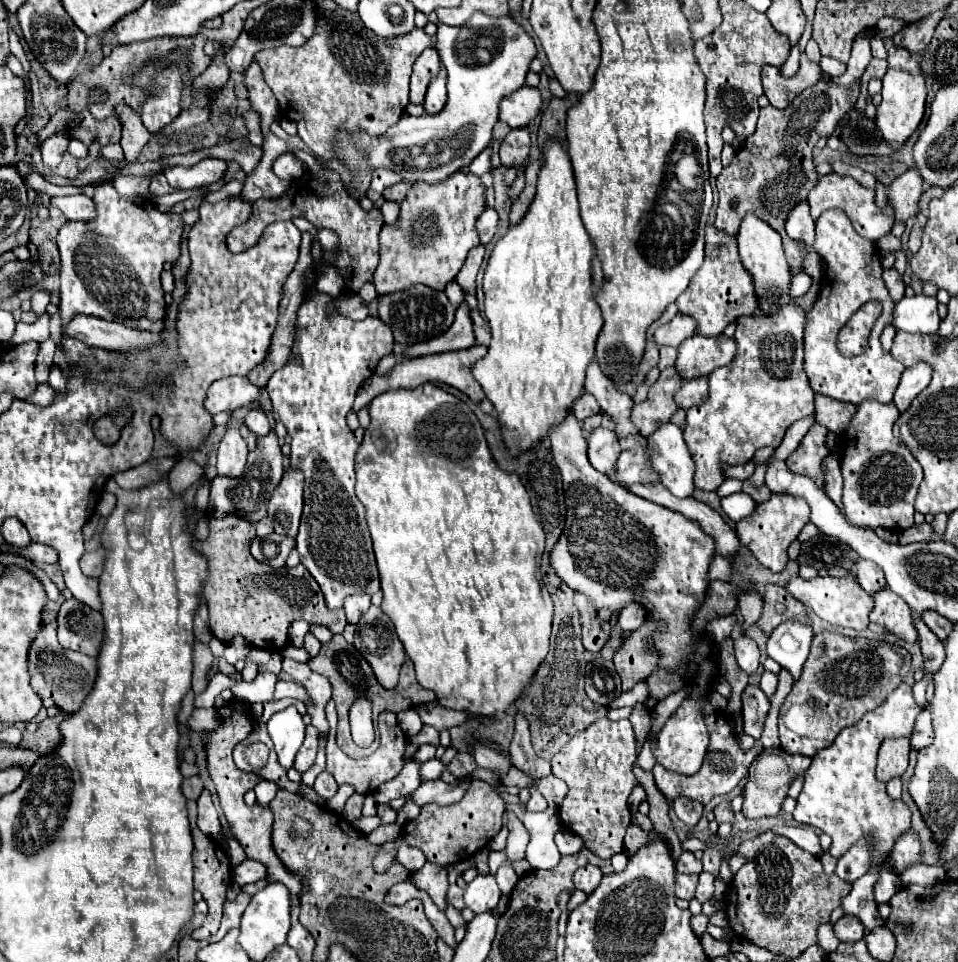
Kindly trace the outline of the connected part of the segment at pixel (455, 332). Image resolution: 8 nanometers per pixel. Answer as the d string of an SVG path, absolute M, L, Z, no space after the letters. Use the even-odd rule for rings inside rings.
M462 304L456 310L454 324L444 334L440 334L440 336L436 336L432 340L408 346L408 350L404 352L404 358L442 354L442 352L450 352L450 350L466 350L472 344L476 344L474 330L472 330L472 320L468 316L468 306Z

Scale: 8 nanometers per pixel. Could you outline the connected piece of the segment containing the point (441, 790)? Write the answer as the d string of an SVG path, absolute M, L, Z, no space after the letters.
M470 776L462 778L458 784L446 784L442 780L432 780L432 782L422 782L416 792L412 792L412 800L418 802L420 806L428 802L436 804L454 804L458 802L470 786Z

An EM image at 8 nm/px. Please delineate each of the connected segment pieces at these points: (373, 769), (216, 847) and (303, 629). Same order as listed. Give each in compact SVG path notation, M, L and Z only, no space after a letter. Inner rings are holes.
M332 700L326 704L326 718L330 722L330 734L328 734L328 744L326 744L326 770L336 778L338 784L352 784L356 788L356 792L360 792L360 794L372 794L382 782L392 780L402 770L402 754L404 754L404 746L406 746L406 734L398 726L396 714L386 712L386 714L378 716L380 746L378 746L378 750L372 756L360 758L360 760L348 758L336 746L336 740L334 740L334 734L336 734L336 708L334 708Z
M188 800L188 818L190 818L190 828L192 828L192 838L194 838L194 854L192 854L192 860L194 860L194 888L200 890L202 898L208 904L208 916L206 916L204 924L192 932L192 936L196 940L204 940L204 938L218 932L220 918L222 918L222 904L226 900L226 890L228 890L228 882L224 878L230 878L232 874L230 874L230 860L228 860L226 852L222 850L222 846L218 842L212 842L212 838L202 834L200 828L196 826L196 802L194 800Z
M305 620L294 621L288 632L290 644L295 647L301 647L304 644L304 636L310 630L310 625Z

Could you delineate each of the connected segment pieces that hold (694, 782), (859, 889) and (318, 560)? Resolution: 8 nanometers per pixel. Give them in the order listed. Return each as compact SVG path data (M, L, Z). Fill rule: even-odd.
M714 712L710 716L706 716L706 728L710 734L710 744L708 744L708 756L704 758L702 768L692 774L692 776L682 776L676 772L670 772L662 766L654 766L654 780L656 780L656 788L664 794L664 798L676 800L676 798L688 798L688 800L696 800L700 804L708 804L714 796L718 794L728 794L734 786L738 786L738 782L748 774L748 768L752 764L752 760L762 754L762 748L752 748L752 750L742 750L738 746L736 736L732 734L728 720L722 712Z
M902 682L886 696L878 708L866 712L858 724L842 730L828 748L820 750L812 758L812 764L804 774L804 788L792 812L796 822L810 826L816 824L824 834L832 838L832 856L842 856L860 838L870 838L870 870L864 874L864 878L858 878L852 884L850 894L842 898L844 914L858 916L868 930L888 926L888 920L878 914L878 904L874 902L874 876L878 876L882 862L886 862L896 838L910 828L908 806L902 800L888 798L886 784L878 782L874 776L876 752L884 738L908 736L908 728L914 728L914 720L920 712L922 706L916 704L912 688Z
M322 292L306 300L298 308L298 320L294 326L296 338L292 344L290 360L268 380L266 390L270 394L278 418L284 422L292 438L290 464L294 468L300 468L306 476L304 514L296 536L296 550L300 554L300 562L320 584L326 604L330 608L342 608L344 598L350 594L374 594L380 590L380 578L376 570L370 532L364 518L364 506L354 494L354 456L358 450L358 442L354 438L354 432L346 424L346 414L354 404L360 384L374 374L378 362L384 356L392 354L394 338L390 326L378 322L378 318L366 318L358 322L344 318L338 312L326 316L326 306L330 300L332 298Z

